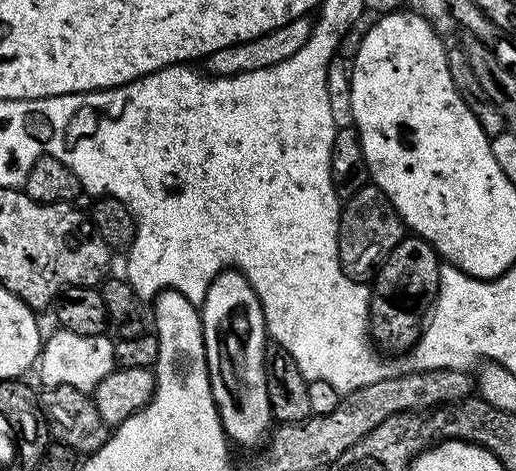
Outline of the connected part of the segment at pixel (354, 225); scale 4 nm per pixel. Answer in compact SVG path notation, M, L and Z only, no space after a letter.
M363 185L360 191L345 198L338 215L338 262L344 275L348 275L348 279L353 281L369 282L407 233L408 230L402 224L396 207L392 207L388 195L384 195L378 185Z

